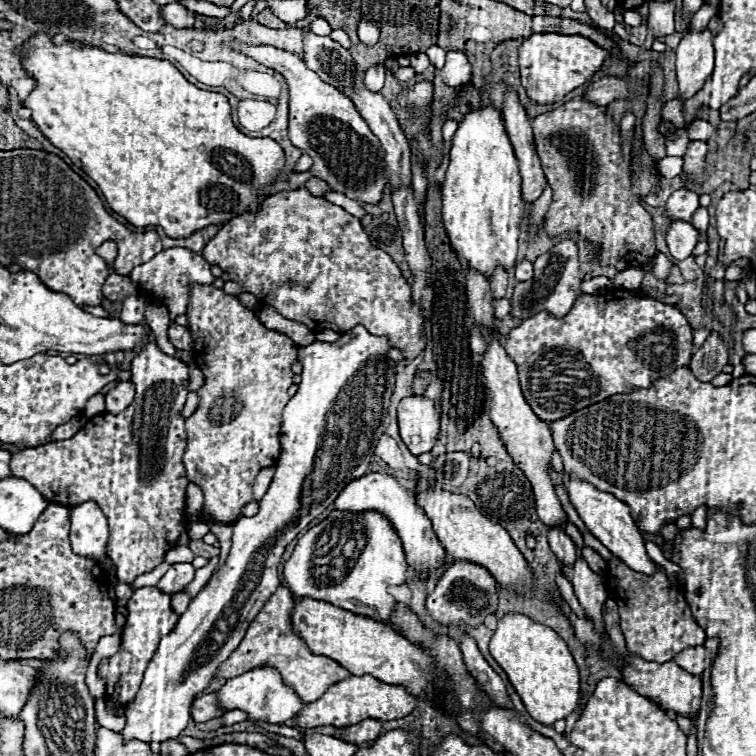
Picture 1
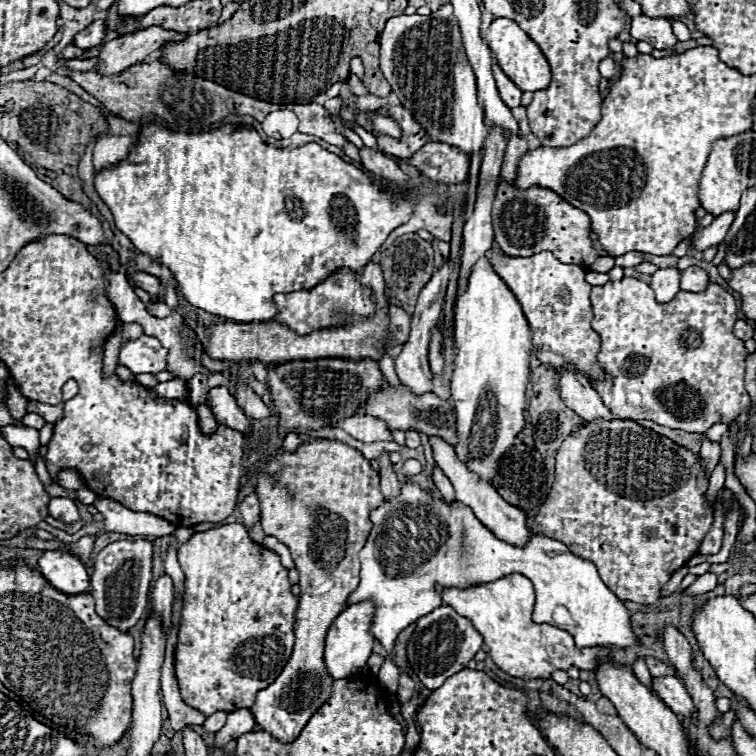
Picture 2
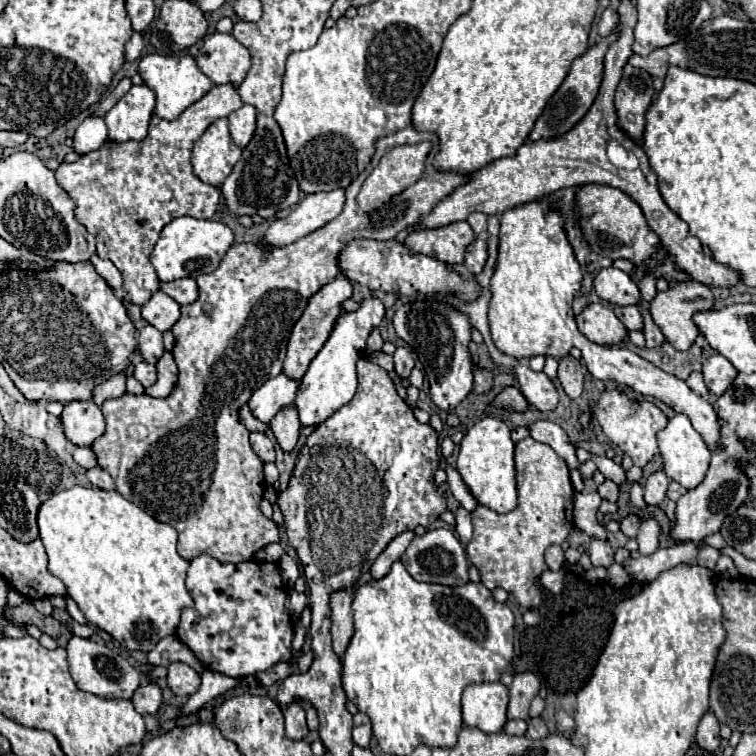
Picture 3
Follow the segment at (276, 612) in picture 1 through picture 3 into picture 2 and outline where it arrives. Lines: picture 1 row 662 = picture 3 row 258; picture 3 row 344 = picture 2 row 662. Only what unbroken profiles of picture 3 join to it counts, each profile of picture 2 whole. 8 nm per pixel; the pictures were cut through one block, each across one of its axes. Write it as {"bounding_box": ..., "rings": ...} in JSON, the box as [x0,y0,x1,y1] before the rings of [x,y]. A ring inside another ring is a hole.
{"bounding_box":[174,522,298,716],"rings":[[[240,522],[196,532],[186,544],[180,546],[178,560],[186,574],[178,644],[174,652],[180,694],[188,706],[200,710],[204,716],[218,710],[234,712],[238,708],[250,708],[254,704],[254,696],[278,678],[292,654],[296,624],[294,612],[298,608],[298,598],[290,592],[288,570],[282,568],[278,554],[250,540],[248,530]],[[244,642],[246,650],[236,650]]]}

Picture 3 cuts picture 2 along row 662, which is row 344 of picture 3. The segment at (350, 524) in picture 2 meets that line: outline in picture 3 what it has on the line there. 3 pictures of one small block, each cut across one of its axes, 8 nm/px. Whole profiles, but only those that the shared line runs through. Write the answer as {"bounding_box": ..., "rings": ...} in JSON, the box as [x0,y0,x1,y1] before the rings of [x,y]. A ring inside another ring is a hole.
{"bounding_box":[282,274,354,380],"rings":[[[338,274],[334,278],[334,282],[328,282],[326,286],[322,286],[316,294],[310,296],[310,302],[306,306],[306,310],[302,312],[302,316],[298,318],[298,322],[294,324],[292,328],[292,334],[288,338],[288,344],[286,344],[286,358],[282,362],[282,372],[288,376],[288,378],[294,378],[294,380],[300,380],[306,370],[308,370],[308,364],[312,362],[312,358],[322,350],[324,342],[328,340],[332,328],[334,328],[334,322],[338,320],[338,316],[344,312],[342,308],[342,302],[348,300],[352,296],[352,290],[354,290],[354,284],[348,280],[346,274]]]}

